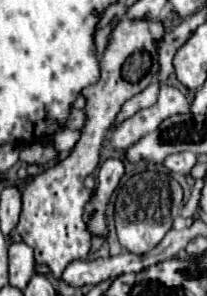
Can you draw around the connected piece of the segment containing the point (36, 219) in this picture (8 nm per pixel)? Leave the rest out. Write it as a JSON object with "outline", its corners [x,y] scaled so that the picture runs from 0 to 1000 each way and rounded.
{"outline":[[[609,54],[570,68],[570,88],[551,88],[522,155],[483,203],[483,270],[396,304],[396,324],[415,331],[406,358],[415,412],[406,432],[386,439],[386,473],[357,486],[357,500],[309,541],[271,547],[261,561],[232,561],[213,581],[174,588],[135,628],[116,628],[106,716],[77,784],[106,797],[106,818],[126,818],[164,845],[174,892],[222,892],[271,946],[290,946],[300,912],[348,878],[396,878],[435,851],[444,797],[415,784],[396,716],[444,649],[406,635],[406,601],[444,588],[444,574],[464,568],[493,473],[512,466],[531,426],[551,419],[551,399],[580,378],[589,351],[676,311],[676,291],[589,270],[589,216],[647,176],[754,176],[754,155],[783,135],[783,122],[792,88],[773,74],[734,68],[657,74]]]}

